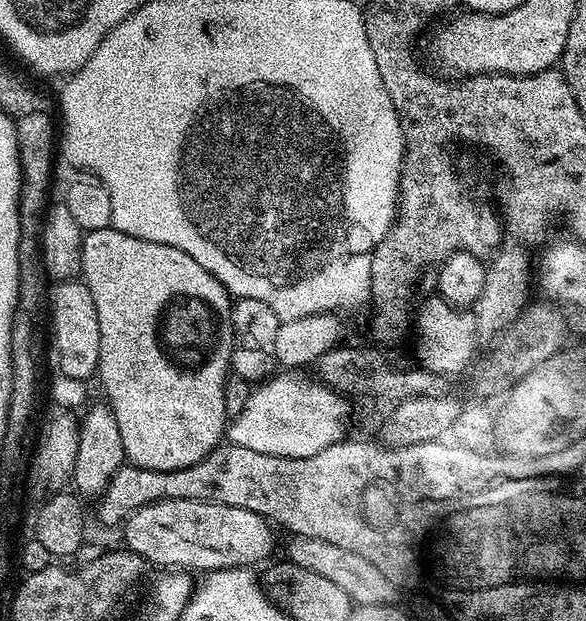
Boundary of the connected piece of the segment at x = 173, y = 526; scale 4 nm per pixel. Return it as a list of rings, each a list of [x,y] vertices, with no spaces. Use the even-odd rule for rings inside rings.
[[[159,500],[158,502],[150,502],[146,506],[142,506],[137,512],[132,513],[127,520],[123,521],[122,529],[124,528],[124,540],[126,543],[127,551],[138,554],[149,565],[161,564],[161,569],[164,570],[193,570],[197,568],[200,574],[207,574],[214,572],[218,568],[246,568],[249,566],[256,566],[259,560],[267,561],[268,555],[272,552],[272,547],[276,544],[276,536],[273,525],[269,523],[265,517],[254,514],[250,510],[245,508],[239,508],[238,506],[222,506],[221,504],[215,504],[214,502],[202,502],[201,500]]]

